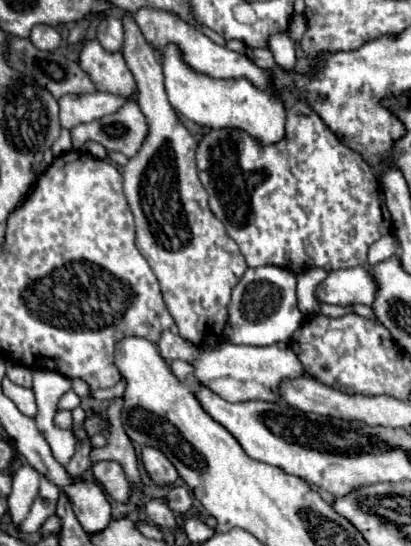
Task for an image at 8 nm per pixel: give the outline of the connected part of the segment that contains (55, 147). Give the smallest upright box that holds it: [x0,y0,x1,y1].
[52,129,72,157]

